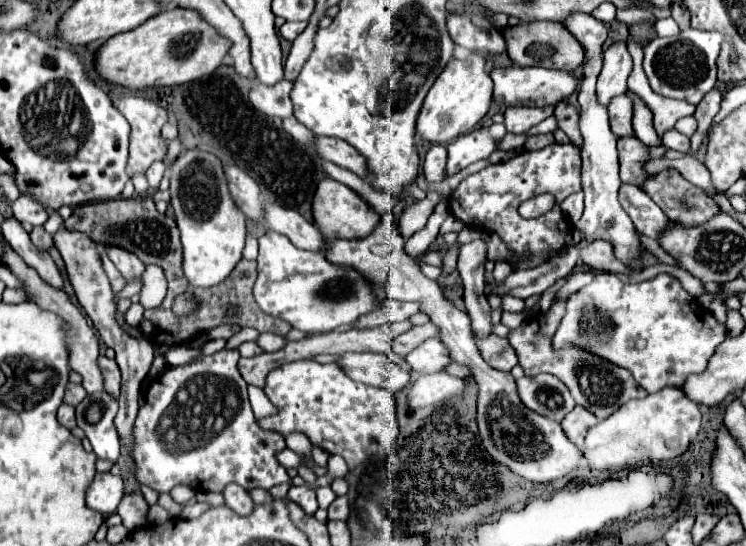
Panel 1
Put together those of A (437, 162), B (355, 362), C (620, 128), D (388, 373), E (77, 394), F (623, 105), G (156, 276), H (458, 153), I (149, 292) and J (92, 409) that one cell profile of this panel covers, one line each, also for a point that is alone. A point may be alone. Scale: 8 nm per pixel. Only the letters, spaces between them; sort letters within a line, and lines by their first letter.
A
B D
C F
E
G I
H
J

